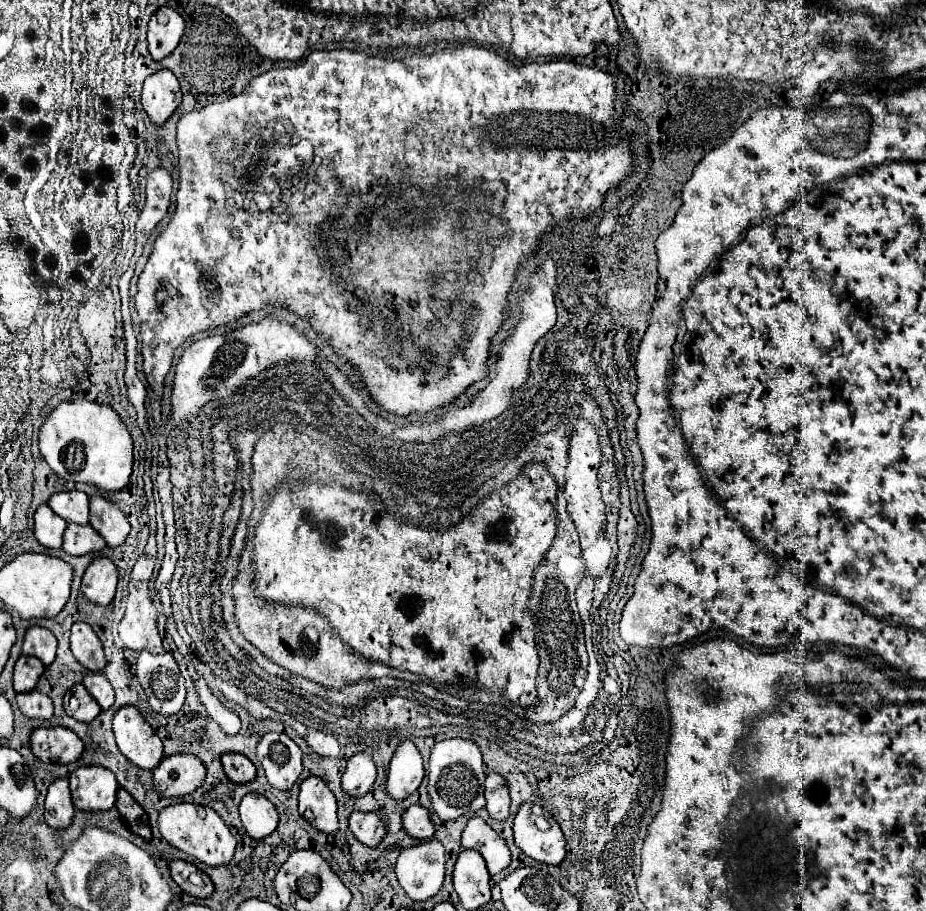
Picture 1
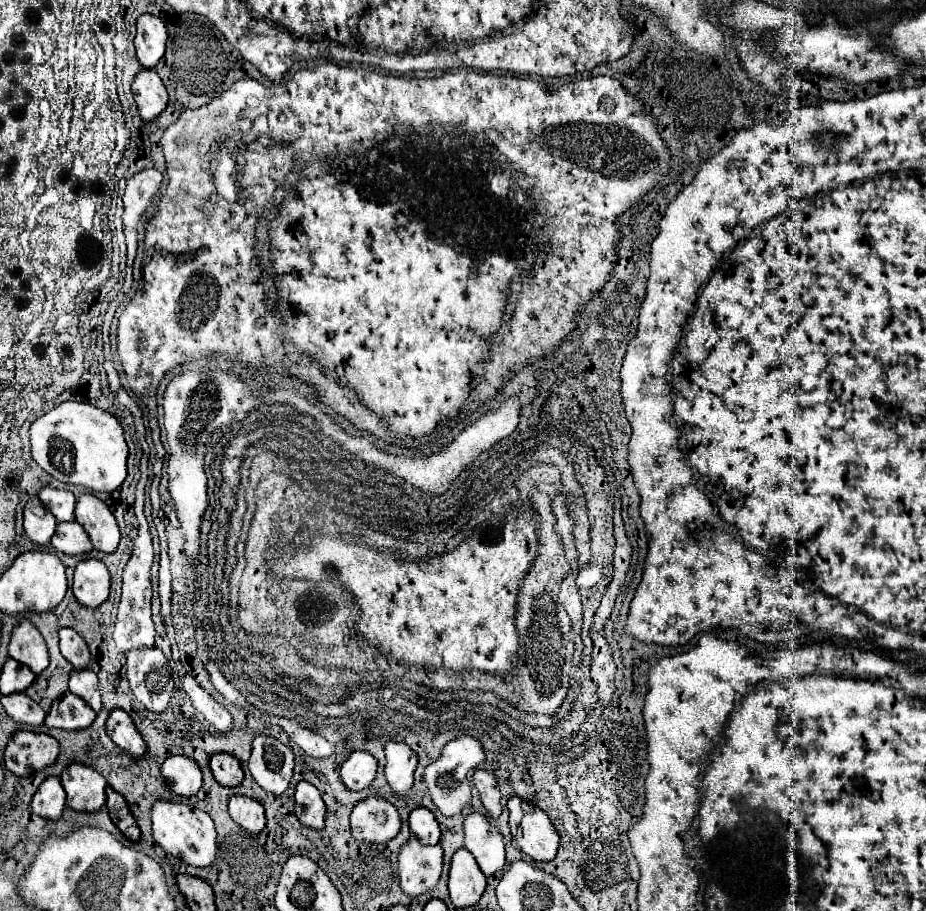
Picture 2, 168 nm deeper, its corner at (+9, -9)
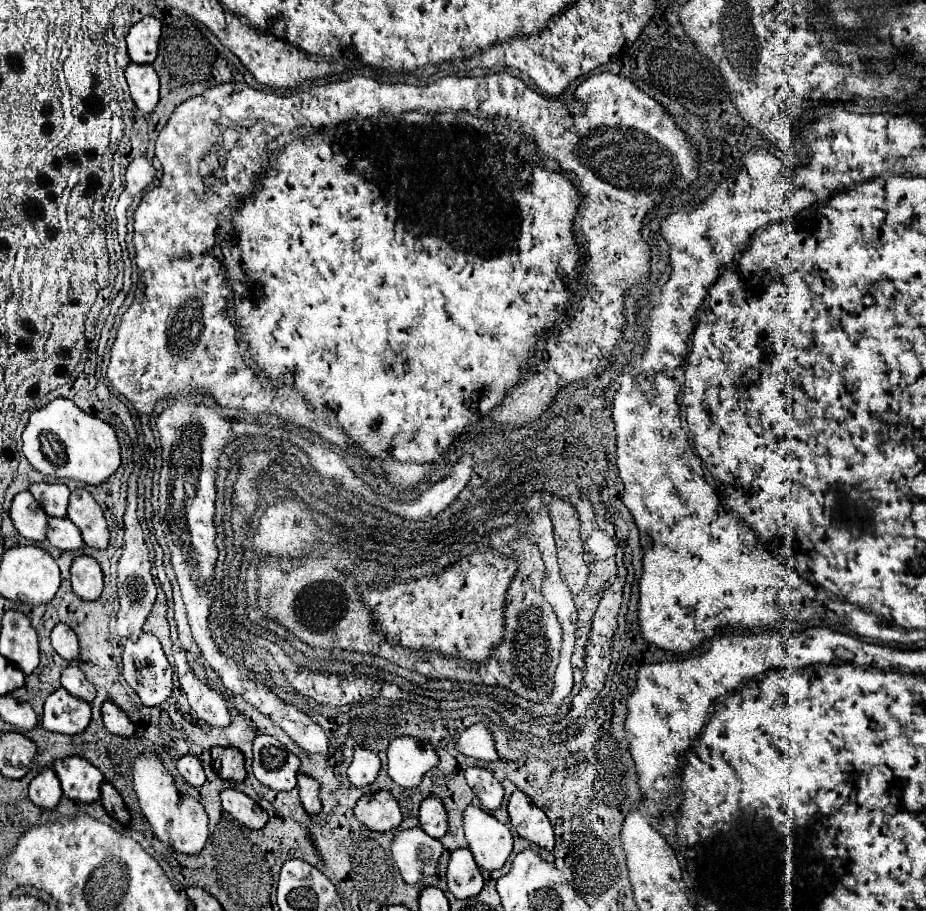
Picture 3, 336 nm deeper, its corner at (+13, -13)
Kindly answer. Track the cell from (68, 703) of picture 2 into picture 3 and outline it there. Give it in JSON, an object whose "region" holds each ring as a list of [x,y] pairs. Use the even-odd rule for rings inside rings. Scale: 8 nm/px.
{"region":[[[58,688],[44,702],[42,724],[50,732],[80,734],[90,724],[90,704]]]}

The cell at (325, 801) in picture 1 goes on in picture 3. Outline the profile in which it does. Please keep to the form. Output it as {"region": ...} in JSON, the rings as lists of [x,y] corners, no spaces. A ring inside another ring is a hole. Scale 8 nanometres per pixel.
{"region":[[[298,774],[298,790],[300,790],[300,800],[308,814],[316,814],[322,810],[320,784],[314,778],[310,778],[306,774]]]}

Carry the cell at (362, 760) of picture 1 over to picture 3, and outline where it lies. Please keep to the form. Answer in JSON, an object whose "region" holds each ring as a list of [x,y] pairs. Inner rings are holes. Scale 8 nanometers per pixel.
{"region":[[[356,748],[354,760],[348,768],[348,778],[352,780],[352,784],[354,786],[368,786],[376,780],[378,772],[380,772],[380,758],[366,748]]]}

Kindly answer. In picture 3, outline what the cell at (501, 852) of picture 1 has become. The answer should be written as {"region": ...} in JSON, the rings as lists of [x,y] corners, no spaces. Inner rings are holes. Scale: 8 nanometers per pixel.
{"region":[[[468,806],[464,810],[464,830],[474,860],[484,870],[502,868],[512,852],[512,834],[506,824],[496,820],[488,810]]]}

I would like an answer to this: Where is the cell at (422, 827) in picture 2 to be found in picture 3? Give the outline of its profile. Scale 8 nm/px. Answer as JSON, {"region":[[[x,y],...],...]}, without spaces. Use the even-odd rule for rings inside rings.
{"region":[[[428,796],[420,804],[420,828],[432,838],[442,838],[448,832],[448,814],[438,796]]]}

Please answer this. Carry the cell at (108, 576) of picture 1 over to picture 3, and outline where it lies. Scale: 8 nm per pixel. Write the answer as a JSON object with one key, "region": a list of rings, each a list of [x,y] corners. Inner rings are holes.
{"region":[[[76,556],[70,566],[72,588],[82,600],[96,600],[102,594],[102,568],[92,556]]]}

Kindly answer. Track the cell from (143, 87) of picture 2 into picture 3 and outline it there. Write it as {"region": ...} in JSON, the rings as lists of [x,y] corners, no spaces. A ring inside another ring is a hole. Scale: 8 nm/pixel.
{"region":[[[130,62],[126,68],[126,80],[136,106],[144,114],[152,112],[158,104],[158,74],[152,64]]]}

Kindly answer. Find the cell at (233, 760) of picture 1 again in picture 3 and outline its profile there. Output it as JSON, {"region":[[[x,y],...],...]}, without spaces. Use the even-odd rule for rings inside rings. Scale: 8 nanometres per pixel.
{"region":[[[216,746],[210,750],[212,752],[212,762],[214,762],[214,770],[220,778],[224,780],[234,780],[234,782],[242,782],[246,778],[246,770],[244,770],[244,756],[238,748],[222,748]]]}

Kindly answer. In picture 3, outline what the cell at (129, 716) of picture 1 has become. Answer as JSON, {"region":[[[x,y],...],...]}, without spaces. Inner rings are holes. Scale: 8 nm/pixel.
{"region":[[[104,702],[102,704],[102,718],[108,728],[108,732],[118,734],[118,736],[132,736],[134,734],[134,724],[132,720],[114,704],[114,702]]]}

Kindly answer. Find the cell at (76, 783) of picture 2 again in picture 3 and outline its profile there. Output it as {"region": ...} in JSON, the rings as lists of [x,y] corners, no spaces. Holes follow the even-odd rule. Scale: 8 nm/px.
{"region":[[[66,756],[54,762],[54,772],[60,778],[66,798],[78,802],[96,802],[100,798],[102,772],[80,756]]]}

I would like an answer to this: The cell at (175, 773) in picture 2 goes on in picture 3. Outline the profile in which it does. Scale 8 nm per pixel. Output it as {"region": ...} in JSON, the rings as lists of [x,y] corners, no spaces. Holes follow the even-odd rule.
{"region":[[[186,754],[176,762],[176,768],[180,770],[180,774],[184,776],[184,780],[190,786],[202,786],[206,782],[204,778],[204,770],[202,770],[202,762],[198,756],[194,754]]]}

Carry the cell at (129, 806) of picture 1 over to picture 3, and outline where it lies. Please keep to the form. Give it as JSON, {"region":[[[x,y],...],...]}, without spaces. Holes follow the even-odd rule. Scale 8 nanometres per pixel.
{"region":[[[102,782],[102,786],[100,786],[100,800],[102,800],[102,806],[106,808],[106,812],[112,818],[120,820],[122,824],[128,824],[130,822],[130,812],[124,806],[122,796],[118,794],[118,790],[110,782]]]}

